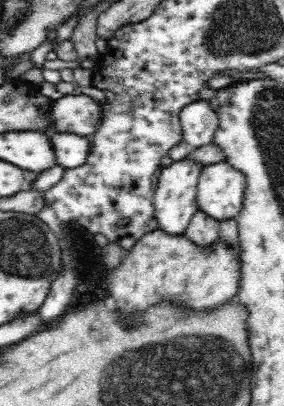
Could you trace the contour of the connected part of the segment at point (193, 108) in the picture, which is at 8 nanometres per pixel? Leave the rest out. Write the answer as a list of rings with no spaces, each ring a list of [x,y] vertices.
[[[198,100],[186,105],[180,113],[181,128],[186,146],[190,149],[214,142],[214,135],[221,127],[220,118],[208,100]]]

